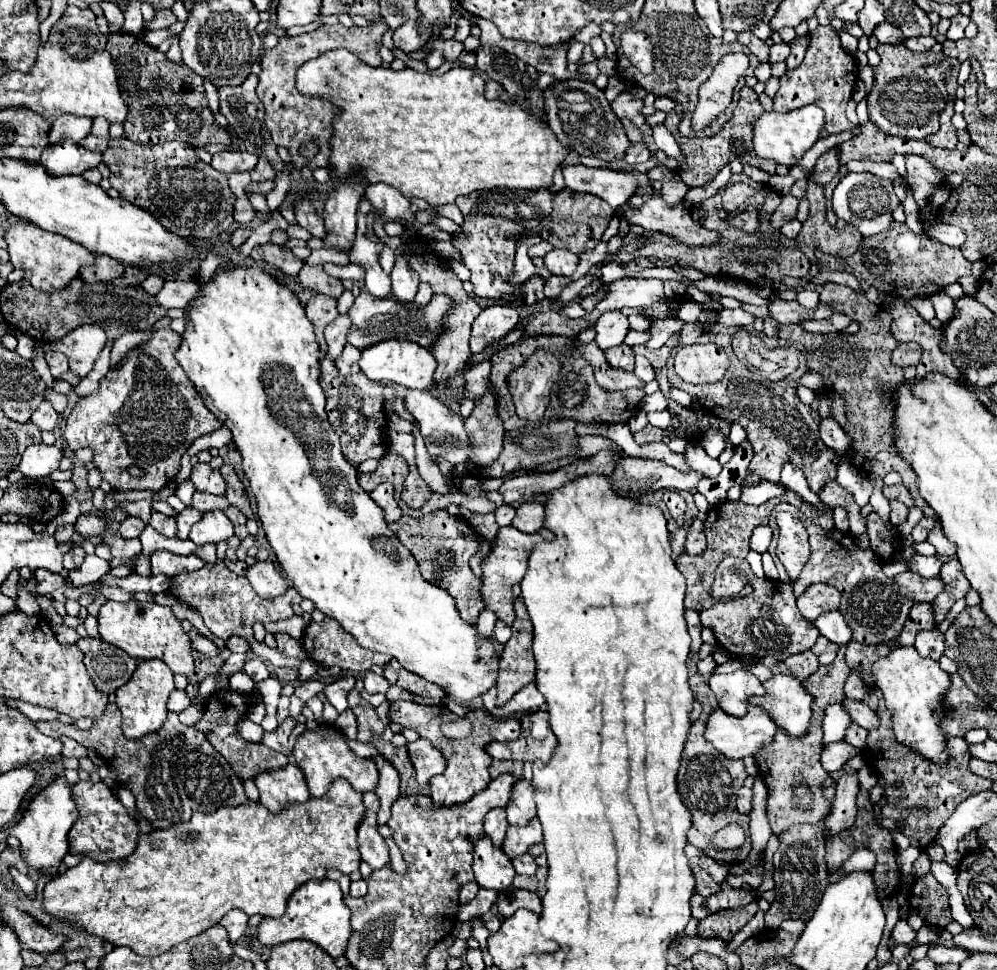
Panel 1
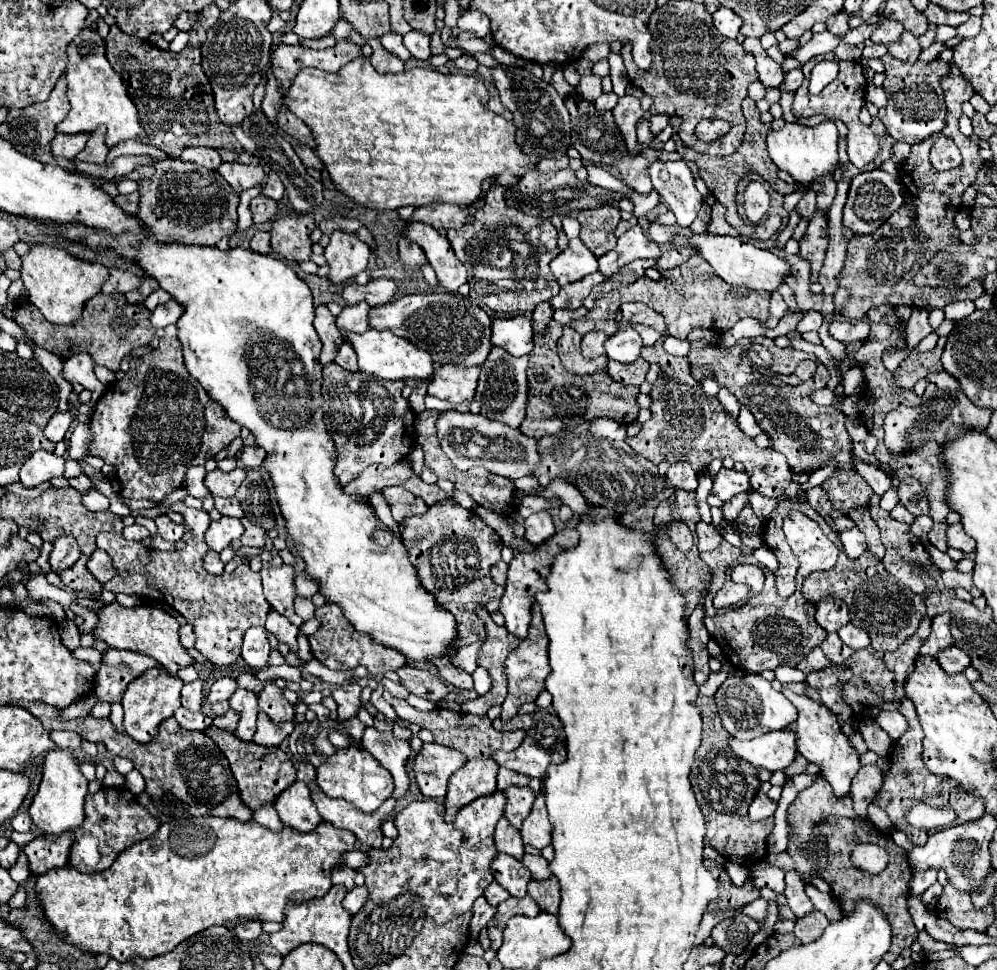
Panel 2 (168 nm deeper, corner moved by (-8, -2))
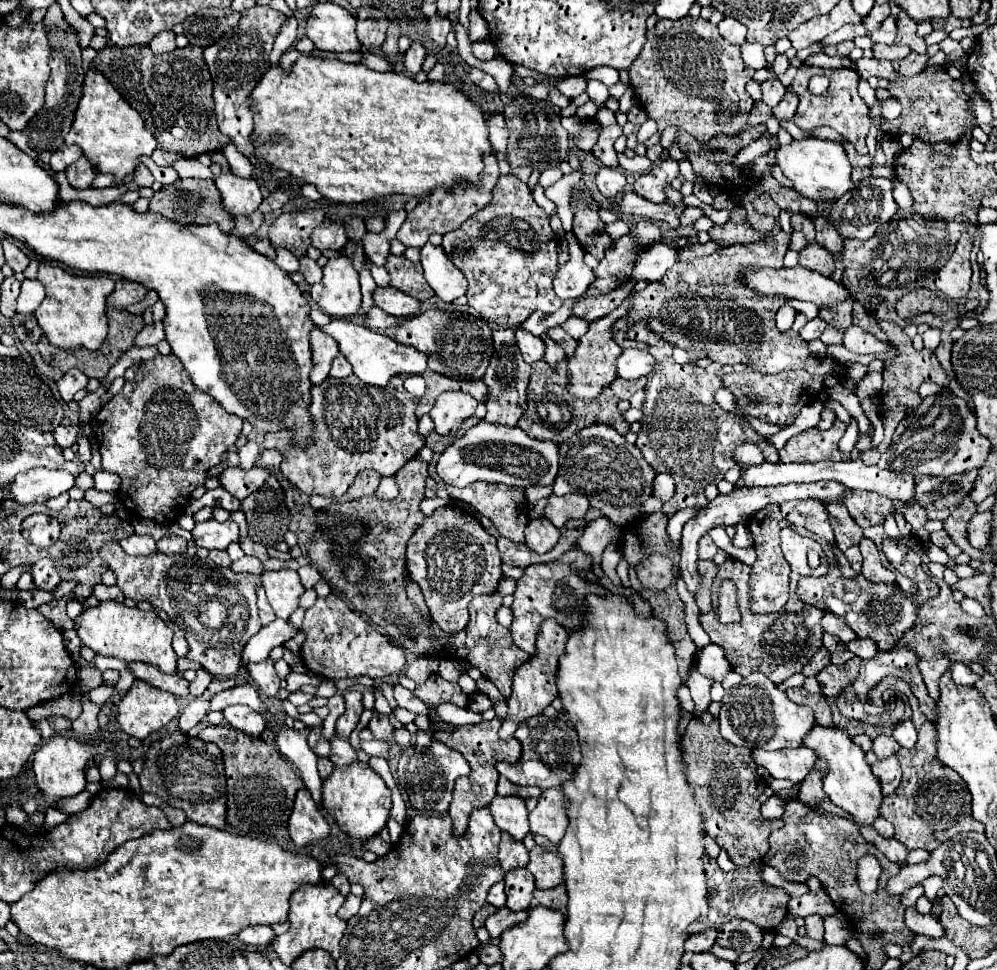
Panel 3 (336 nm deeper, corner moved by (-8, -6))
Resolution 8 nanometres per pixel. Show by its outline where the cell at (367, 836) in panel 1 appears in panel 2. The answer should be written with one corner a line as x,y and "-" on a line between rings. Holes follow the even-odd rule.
307,762
299,764
297,780
307,782
309,790
311,790
311,798
325,822
331,822
337,828
351,830
357,836
357,840
361,842
361,846
365,846
365,848
381,848
381,840
383,840
381,824
383,824
383,818
393,812
396,800
389,798
375,812
365,814
347,800
333,800
333,798
325,796
323,790
315,782
315,768
311,764
307,764

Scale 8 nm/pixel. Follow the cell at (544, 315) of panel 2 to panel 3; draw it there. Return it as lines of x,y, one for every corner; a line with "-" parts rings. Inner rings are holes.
543,334
541,338
545,338
545,342
547,342
547,344
545,344
545,346
547,346
547,350
545,350
545,358
543,358
543,360
545,360
545,362
549,362
549,364
551,364
551,368
553,368
559,360
563,360
563,358
565,358
565,352
563,352
563,348
561,348
559,344
553,344
545,334

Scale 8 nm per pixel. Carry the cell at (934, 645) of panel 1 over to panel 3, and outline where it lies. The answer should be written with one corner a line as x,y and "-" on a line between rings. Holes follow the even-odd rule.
953,664
951,674
953,674
953,682
959,686
973,686
981,678
979,674
973,674
967,664

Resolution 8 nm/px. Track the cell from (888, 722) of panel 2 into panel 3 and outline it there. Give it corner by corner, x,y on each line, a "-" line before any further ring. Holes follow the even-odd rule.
903,720
903,722
899,722
897,726
895,726
895,730
893,730
893,738
903,746
903,748
915,748
915,744
917,744
917,730
915,730
915,726
913,726
913,722
911,720

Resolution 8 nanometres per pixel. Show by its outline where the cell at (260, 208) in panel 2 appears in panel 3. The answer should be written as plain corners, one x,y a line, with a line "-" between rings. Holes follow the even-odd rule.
259,210
253,216
237,216
235,228
231,230
231,234
239,236
239,238
247,238
247,236
255,234
261,224
263,224
263,214

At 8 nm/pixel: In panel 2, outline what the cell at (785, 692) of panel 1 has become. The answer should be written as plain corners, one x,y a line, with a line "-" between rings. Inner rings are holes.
787,688
781,690
785,698
789,698
793,702
793,706
797,708
799,716
795,722
789,724
789,730
793,730
797,734
797,752
801,756
805,756
809,762
817,762
821,764
821,774
825,776
825,780
833,786
833,792
837,796
845,796
849,794
849,786
851,786
851,780
853,776
857,774
857,770
861,768
859,764
859,756
857,752
851,748
849,744
849,738
841,732
839,724
837,724
837,716
825,706
825,704
819,704
815,702
813,698
809,696
801,696
801,694
795,694

